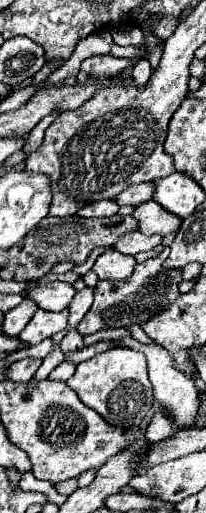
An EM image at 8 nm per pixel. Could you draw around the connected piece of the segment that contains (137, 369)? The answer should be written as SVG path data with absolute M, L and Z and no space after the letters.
M116 347L106 353L98 353L92 359L80 363L76 373L66 381L74 389L84 405L100 413L108 423L132 429L152 409L152 383L148 379L146 357L140 351L128 347Z

